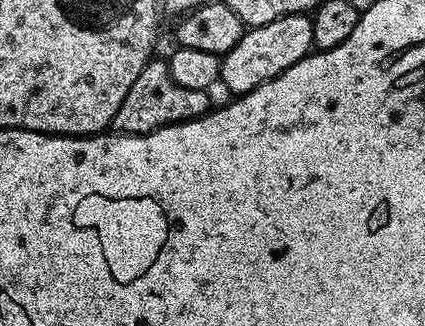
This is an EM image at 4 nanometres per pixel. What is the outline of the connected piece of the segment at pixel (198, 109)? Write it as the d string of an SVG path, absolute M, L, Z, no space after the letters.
M151 58L149 63L140 69L140 77L132 81L132 89L128 89L120 109L116 109L112 127L119 135L143 135L152 133L161 127L173 123L183 123L189 119L199 119L212 110L210 91L204 89L184 89L184 85L176 85L172 81L169 62L165 58Z

